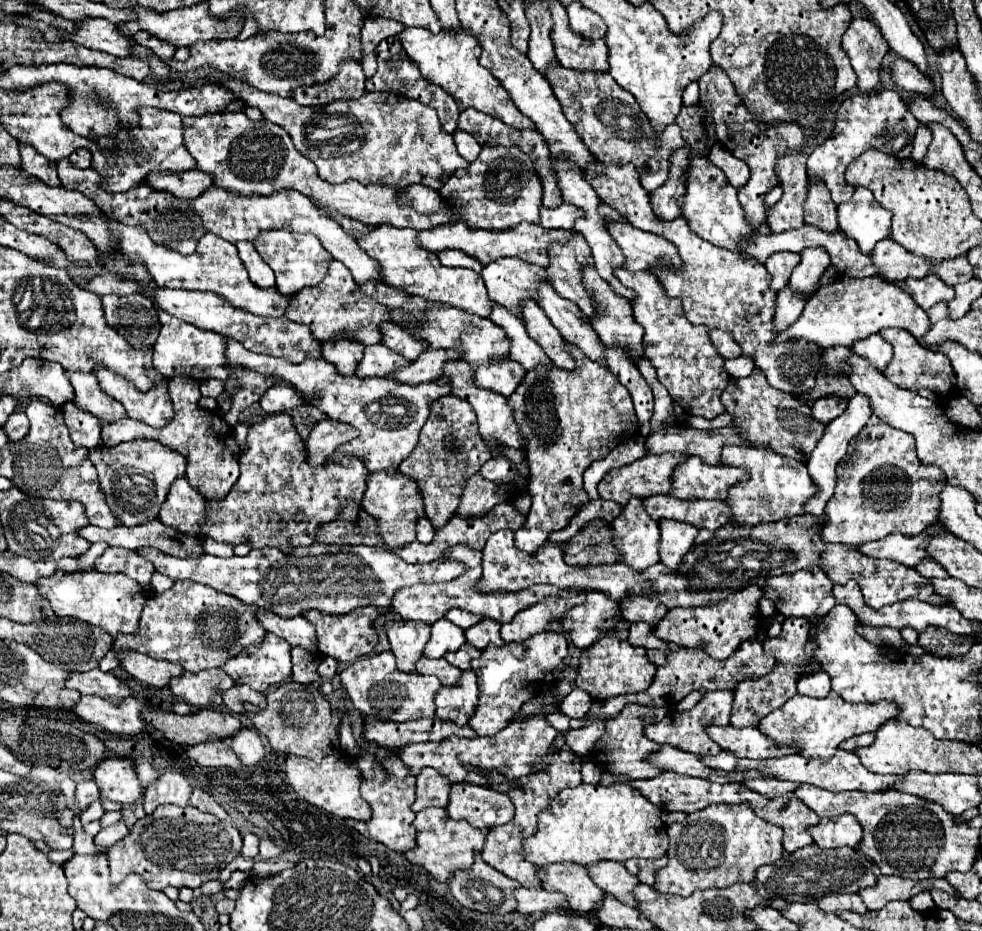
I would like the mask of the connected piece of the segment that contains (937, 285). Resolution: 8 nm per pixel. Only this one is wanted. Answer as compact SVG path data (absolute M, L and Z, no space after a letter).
M930 273L924 279L910 279L910 281L906 281L906 285L910 287L912 299L924 311L928 311L938 301L950 301L954 297L954 287L946 285L944 281L938 281L938 277L934 277L934 273Z

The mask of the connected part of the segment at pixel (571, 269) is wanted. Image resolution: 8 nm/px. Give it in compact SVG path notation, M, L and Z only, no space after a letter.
M576 233L564 245L550 245L550 267L548 277L552 287L564 299L570 299L578 305L578 309L590 319L594 317L594 305L590 305L590 297L586 297L586 289L582 289L582 265L594 265L590 257L590 247L586 245L584 237Z

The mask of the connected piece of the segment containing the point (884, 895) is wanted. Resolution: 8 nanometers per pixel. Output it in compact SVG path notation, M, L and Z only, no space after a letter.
M880 875L876 885L860 889L860 897L866 903L868 909L882 909L890 901L908 901L920 891L930 891L930 889L942 889L950 895L956 897L956 891L950 889L946 879L926 879L926 881L912 881L904 877L886 877Z

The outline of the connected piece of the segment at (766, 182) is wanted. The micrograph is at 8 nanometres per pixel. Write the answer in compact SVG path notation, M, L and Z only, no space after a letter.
M712 65L700 79L700 103L712 113L714 123L716 123L716 135L724 149L728 149L734 157L744 159L750 167L750 181L746 187L738 191L738 199L742 201L742 207L746 211L746 219L754 225L754 229L760 227L760 223L766 219L766 209L764 209L764 195L778 185L778 177L774 171L774 165L778 157L792 153L792 151L802 151L806 145L806 135L798 125L762 125L762 121L754 121L750 117L746 105L742 105L742 97L734 93L734 85L730 85L726 73L718 67Z

